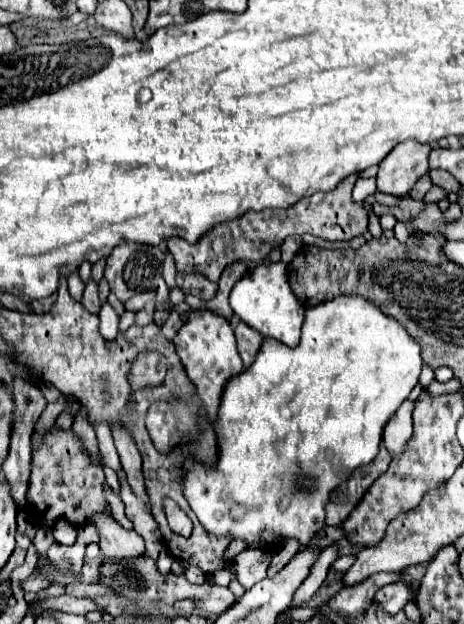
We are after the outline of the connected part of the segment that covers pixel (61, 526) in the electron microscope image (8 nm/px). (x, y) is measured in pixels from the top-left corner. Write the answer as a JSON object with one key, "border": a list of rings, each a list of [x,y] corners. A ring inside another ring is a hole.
{"border":[[[56,520],[52,534],[54,534],[56,542],[60,542],[60,544],[74,544],[74,540],[76,540],[76,528],[66,520]]]}

